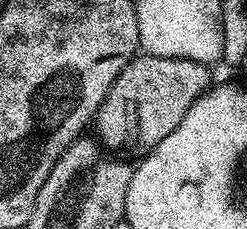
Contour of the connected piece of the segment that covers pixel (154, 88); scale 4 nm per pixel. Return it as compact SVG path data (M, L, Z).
M148 53L138 54L122 69L119 77L115 77L115 81L109 86L107 97L101 102L101 108L95 116L96 142L109 153L121 153L117 151L125 147L129 155L148 155L155 149L155 145L159 145L159 141L163 141L163 137L167 137L167 133L171 133L171 129L175 129L175 125L179 125L179 121L183 119L197 96L205 93L210 86L209 71L210 68L206 64L195 61L159 57Z

